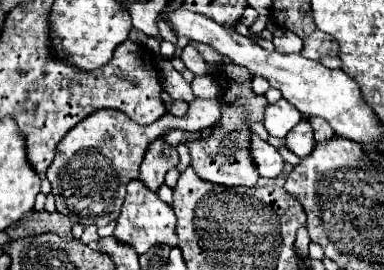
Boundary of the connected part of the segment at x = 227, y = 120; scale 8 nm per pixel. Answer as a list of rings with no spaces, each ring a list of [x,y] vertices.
[[[194,43],[194,47],[202,53],[208,65],[220,69],[220,73],[214,75],[218,87],[220,87],[220,101],[222,101],[222,119],[216,127],[208,129],[208,137],[202,137],[200,141],[190,141],[190,157],[192,157],[192,169],[202,177],[204,181],[210,181],[214,185],[224,185],[224,187],[254,187],[258,181],[258,171],[254,169],[254,163],[250,159],[250,135],[252,131],[248,129],[248,121],[262,121],[264,119],[264,109],[266,109],[266,99],[264,95],[256,95],[250,89],[252,77],[246,69],[228,63],[226,57],[220,57],[212,47]]]

